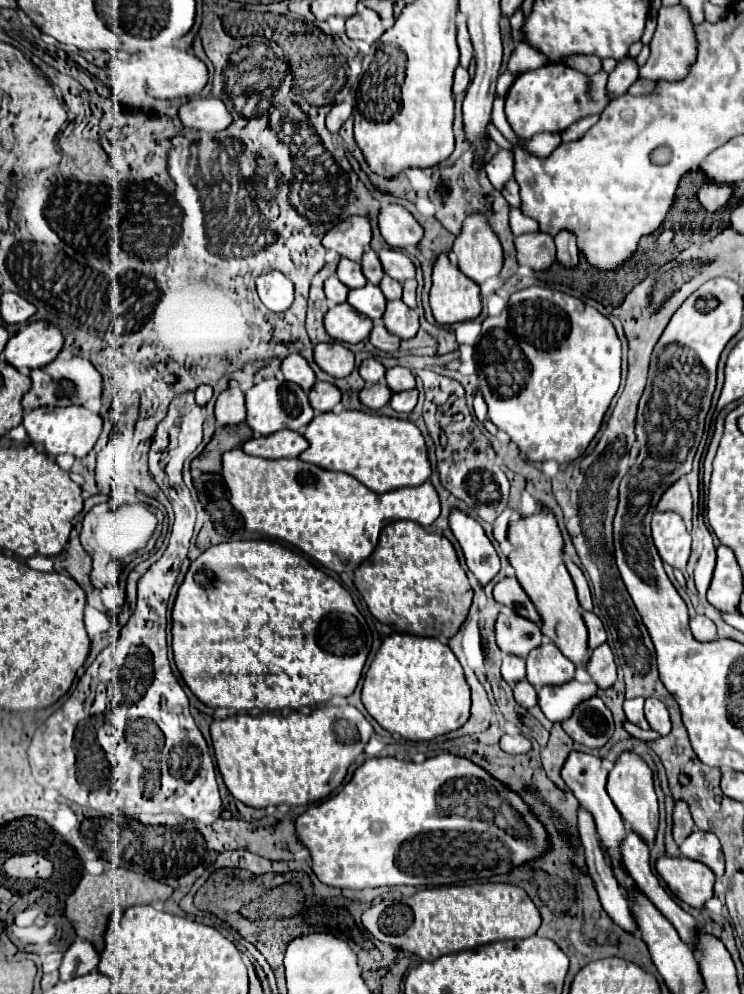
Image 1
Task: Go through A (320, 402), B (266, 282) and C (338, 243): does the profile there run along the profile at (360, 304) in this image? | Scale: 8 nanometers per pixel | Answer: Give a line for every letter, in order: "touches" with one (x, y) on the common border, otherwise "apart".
A: apart
B: apart
C: apart

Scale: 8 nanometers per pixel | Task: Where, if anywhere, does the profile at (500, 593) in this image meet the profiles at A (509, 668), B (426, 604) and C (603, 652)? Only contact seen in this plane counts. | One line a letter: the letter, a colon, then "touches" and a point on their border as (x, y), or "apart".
A: apart
B: apart
C: apart

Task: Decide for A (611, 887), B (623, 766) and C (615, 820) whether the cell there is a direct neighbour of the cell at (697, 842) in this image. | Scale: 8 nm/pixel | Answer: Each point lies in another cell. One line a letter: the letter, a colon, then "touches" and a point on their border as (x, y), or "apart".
A: apart
B: apart
C: apart

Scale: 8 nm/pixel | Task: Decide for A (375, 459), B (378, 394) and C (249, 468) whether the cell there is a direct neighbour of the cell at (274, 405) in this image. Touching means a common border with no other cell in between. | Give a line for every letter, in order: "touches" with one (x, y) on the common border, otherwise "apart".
A: touches (308, 423)
B: apart
C: apart

